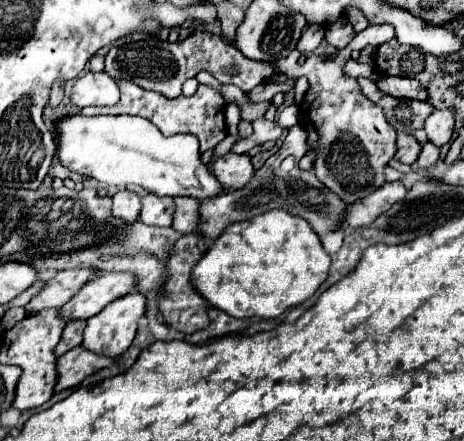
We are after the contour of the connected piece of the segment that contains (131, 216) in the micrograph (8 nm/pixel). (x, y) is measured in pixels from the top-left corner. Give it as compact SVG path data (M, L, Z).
M118 191L114 195L114 215L116 219L124 219L126 225L132 225L140 213L140 195L130 191Z

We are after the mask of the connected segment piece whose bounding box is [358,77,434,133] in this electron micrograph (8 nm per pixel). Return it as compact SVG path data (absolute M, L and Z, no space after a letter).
M358 77L358 85L362 93L374 101L376 105L382 107L388 123L398 131L398 133L412 133L416 129L424 127L426 117L434 111L428 101L412 101L412 99L396 99L388 97L386 93L380 93L376 89L376 83L372 79L362 79Z

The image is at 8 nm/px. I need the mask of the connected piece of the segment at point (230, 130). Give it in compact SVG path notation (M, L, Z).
M234 103L226 104L225 107L225 122L227 133L232 136L238 134L237 126L241 120L240 109Z

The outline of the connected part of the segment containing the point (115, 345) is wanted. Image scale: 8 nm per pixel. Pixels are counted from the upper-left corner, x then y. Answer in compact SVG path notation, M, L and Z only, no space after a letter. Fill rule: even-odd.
M128 293L120 301L112 301L112 305L106 305L96 317L88 319L82 345L100 355L108 355L108 357L122 355L136 337L138 321L144 317L144 309L146 309L146 301L142 293Z

